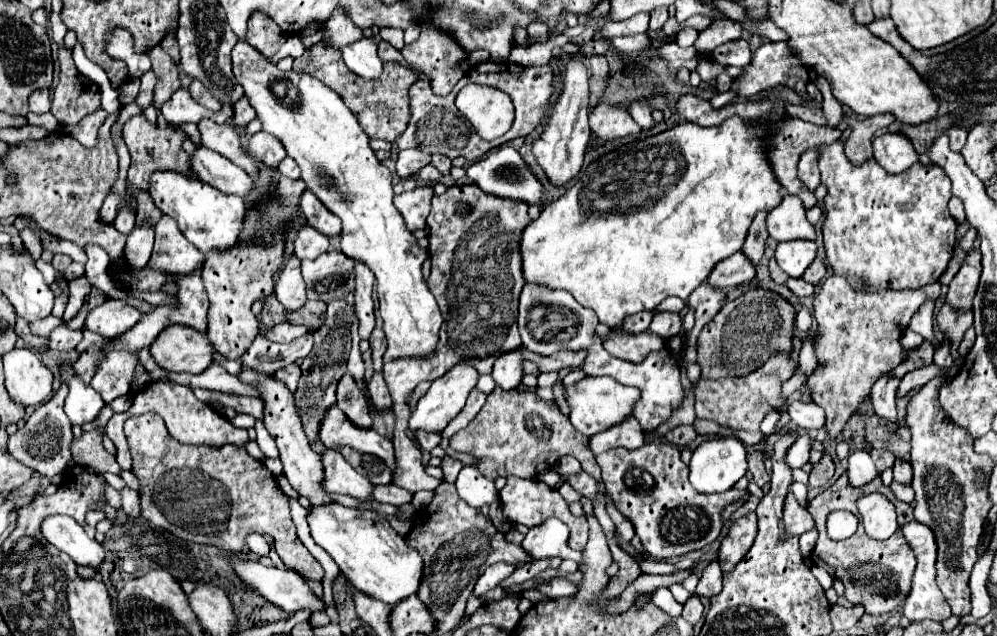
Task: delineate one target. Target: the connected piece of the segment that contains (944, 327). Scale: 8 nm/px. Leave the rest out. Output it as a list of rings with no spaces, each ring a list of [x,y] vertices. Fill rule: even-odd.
[[[944,304],[936,318],[938,318],[940,330],[946,336],[950,336],[950,340],[952,340],[952,356],[960,358],[958,344],[960,344],[964,332],[972,326],[972,310],[970,312],[958,312],[956,308],[950,308],[948,304]]]

